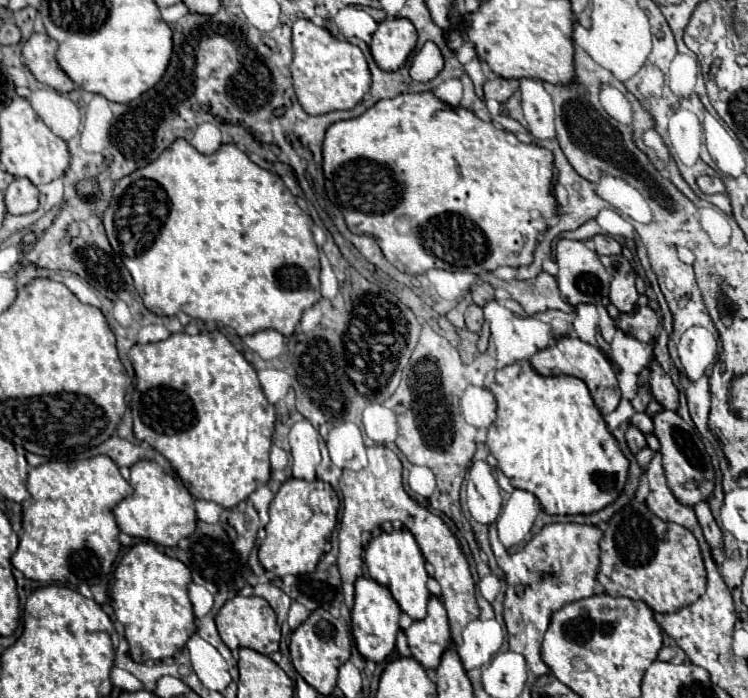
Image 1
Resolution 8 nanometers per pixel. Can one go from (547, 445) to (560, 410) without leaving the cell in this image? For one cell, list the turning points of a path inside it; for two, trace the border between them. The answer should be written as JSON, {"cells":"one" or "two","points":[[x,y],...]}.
{"cells":"one","points":[[549,426]]}

